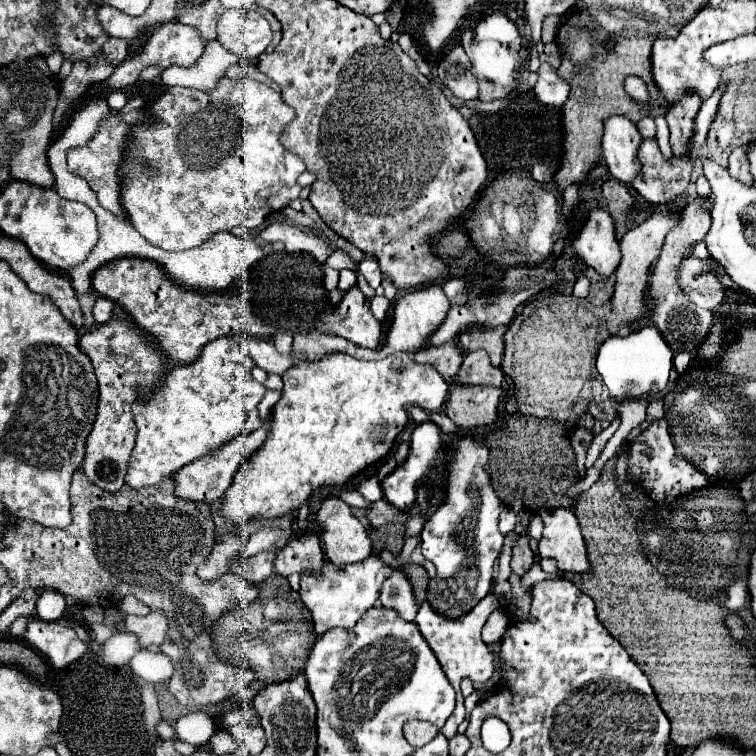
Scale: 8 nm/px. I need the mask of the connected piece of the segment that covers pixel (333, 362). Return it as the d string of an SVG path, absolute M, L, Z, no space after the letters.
M327 354L319 362L295 364L285 372L285 386L281 398L271 410L271 422L267 438L249 460L243 460L241 468L233 476L233 484L227 488L219 514L239 526L249 526L251 520L283 518L289 512L299 510L311 498L311 494L323 486L345 486L357 474L375 466L387 458L395 446L399 432L409 422L407 406L421 406L429 412L439 410L447 398L447 382L439 372L427 364L415 364L413 354L391 354L381 362L363 362L347 354Z

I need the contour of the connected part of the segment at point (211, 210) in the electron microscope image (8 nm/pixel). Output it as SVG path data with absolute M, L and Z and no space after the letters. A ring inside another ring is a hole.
M221 76L221 80L217 82L217 88L213 88L213 92L201 92L197 88L183 88L183 86L175 86L169 88L167 92L163 92L153 104L151 108L145 112L149 116L149 122L141 122L141 124L133 124L131 132L129 132L129 144L125 148L123 154L123 166L121 166L121 204L127 212L129 222L137 228L139 234L143 234L151 244L163 248L163 250L189 250L199 246L201 242L205 242L209 236L217 234L217 232L225 232L225 230L233 230L237 226L245 226L245 228L257 228L263 224L265 216L271 212L279 212L281 208L285 208L291 200L299 198L301 194L301 186L297 184L297 176L305 170L305 164L293 156L289 150L285 150L279 144L279 136L285 124L289 124L295 118L295 110L289 108L283 100L281 94L271 90L269 86L253 80L253 78L241 78L241 80L229 80L227 76Z

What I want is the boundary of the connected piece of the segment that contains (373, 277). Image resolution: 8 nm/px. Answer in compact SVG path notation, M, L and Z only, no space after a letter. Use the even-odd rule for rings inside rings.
M365 258L365 260L361 260L361 262L359 262L359 270L361 270L361 274L365 276L365 280L369 282L371 288L377 288L377 286L381 284L383 276L381 276L379 262L377 262L375 258Z

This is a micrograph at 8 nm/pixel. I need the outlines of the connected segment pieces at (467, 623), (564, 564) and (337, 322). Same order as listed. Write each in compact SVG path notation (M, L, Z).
M489 594L485 596L469 614L465 614L463 618L457 618L457 620L449 620L437 612L433 612L433 608L429 606L429 602L423 602L421 608L419 608L419 614L417 614L417 620L415 624L419 626L423 638L427 640L429 648L433 650L435 658L439 660L445 676L449 678L449 682L453 684L455 692L457 692L457 708L453 712L453 716L447 720L447 724L443 726L443 734L447 740L451 740L455 734L457 734L457 728L459 724L465 720L465 708L463 708L463 694L461 694L461 680L463 678L469 678L473 682L481 682L481 678L491 678L493 672L495 672L495 658L497 654L491 652L491 648L481 640L481 630L489 618L489 614L493 610L497 610L501 604L497 600L495 594Z
M571 508L539 510L545 530L539 542L539 556L553 558L561 572L589 574L591 564L587 560L585 540L579 530L577 518Z
M357 284L343 294L337 306L325 308L325 316L317 320L315 328L363 348L377 348L381 342L381 322L373 316L369 302Z

